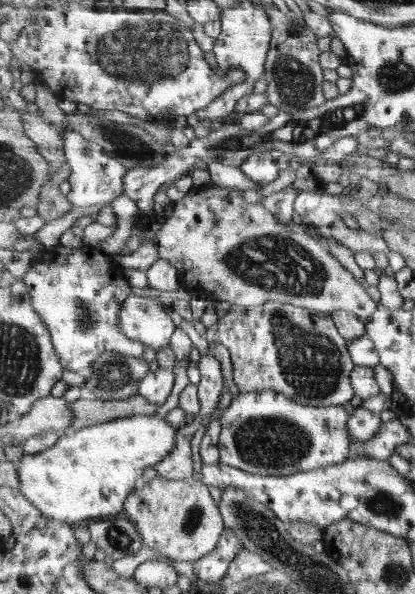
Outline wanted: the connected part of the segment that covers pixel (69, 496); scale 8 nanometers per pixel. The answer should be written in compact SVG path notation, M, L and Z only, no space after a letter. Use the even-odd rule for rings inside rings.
M139 414L72 431L61 436L49 450L36 455L24 454L20 458L17 471L19 490L48 518L73 526L90 518L101 520L120 516L125 510L126 498L140 484L146 468L162 462L176 449L180 427L174 428L166 417Z

